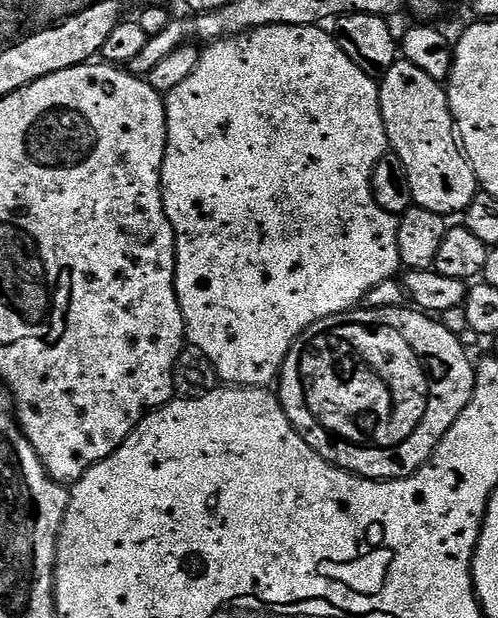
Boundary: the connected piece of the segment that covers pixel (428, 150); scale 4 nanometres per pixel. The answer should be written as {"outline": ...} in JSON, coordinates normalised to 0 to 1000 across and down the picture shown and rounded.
{"outline":[[[801,99],[787,105],[787,112],[779,112],[775,121],[765,123],[759,155],[775,210],[775,230],[781,243],[799,251],[803,261],[811,261],[811,273],[819,273],[831,333],[849,335],[890,351],[926,350],[964,304],[952,275],[922,233],[912,191],[904,181],[904,165],[896,162],[896,141],[867,131],[867,125],[859,125],[859,118],[847,117],[845,112],[835,112],[835,105]]]}

